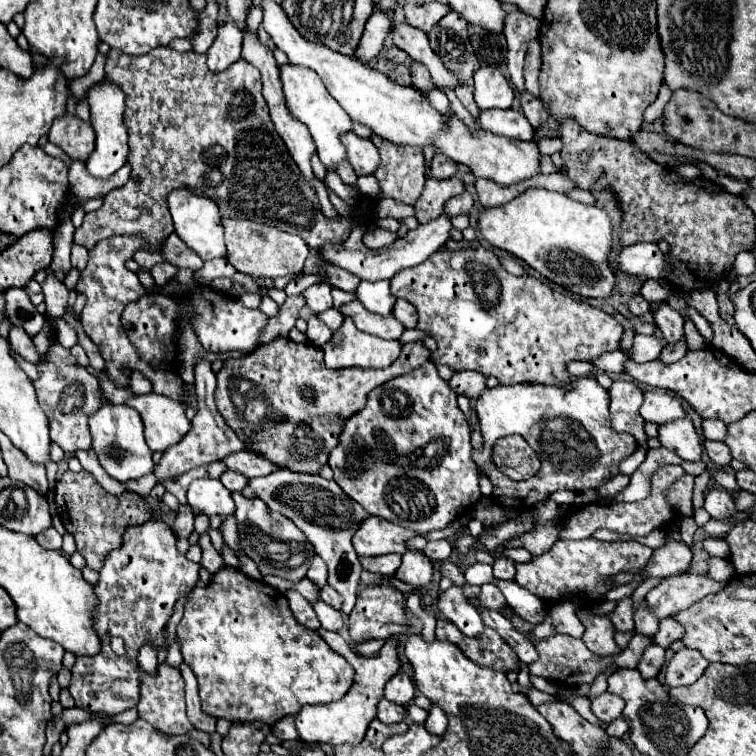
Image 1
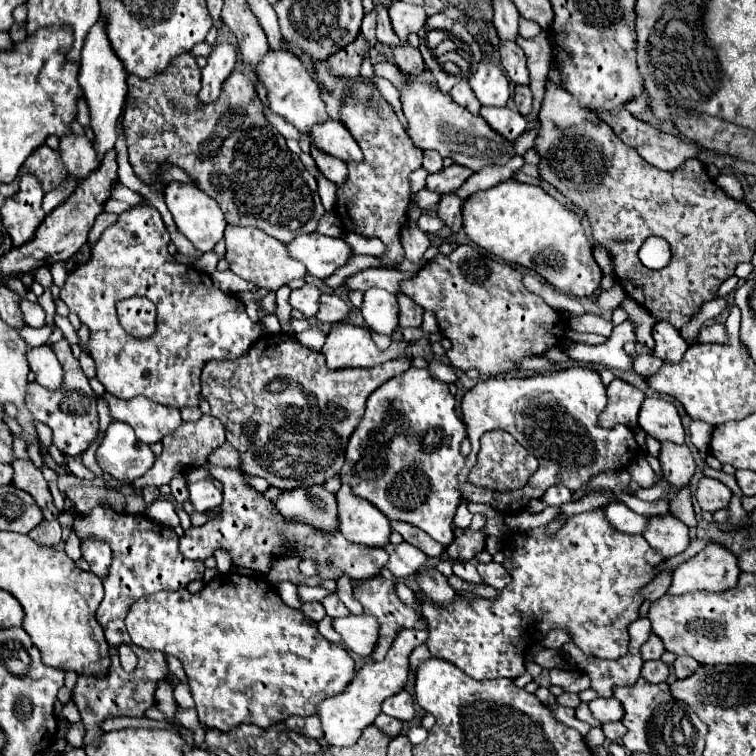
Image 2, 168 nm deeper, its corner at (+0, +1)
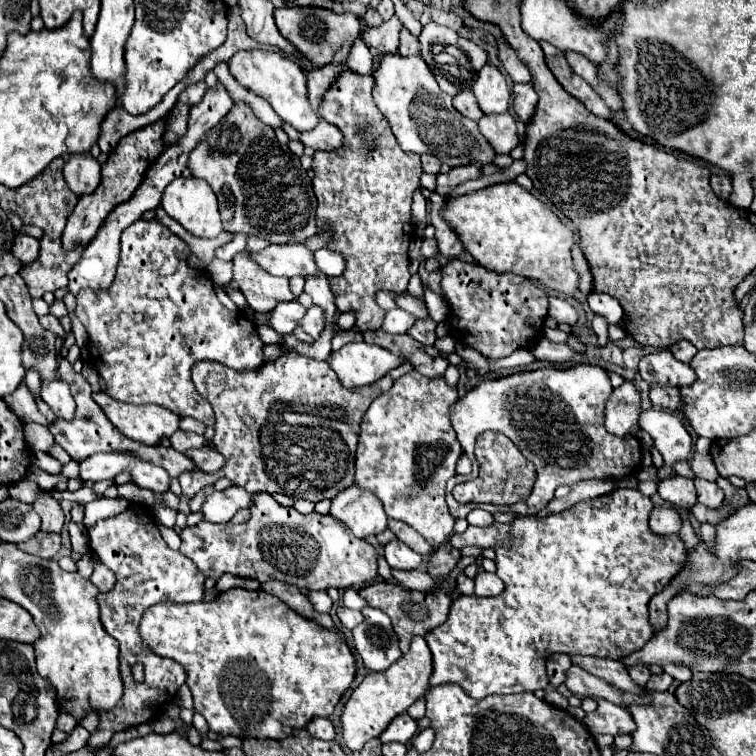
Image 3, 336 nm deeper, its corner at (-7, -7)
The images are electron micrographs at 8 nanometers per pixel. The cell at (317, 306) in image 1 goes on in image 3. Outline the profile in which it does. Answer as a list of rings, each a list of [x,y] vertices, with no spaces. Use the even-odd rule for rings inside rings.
[[[297,300],[279,302],[279,306],[275,310],[271,310],[269,326],[279,334],[289,334],[299,326],[299,322],[305,316],[305,312],[307,312],[307,308],[303,304],[299,304]]]

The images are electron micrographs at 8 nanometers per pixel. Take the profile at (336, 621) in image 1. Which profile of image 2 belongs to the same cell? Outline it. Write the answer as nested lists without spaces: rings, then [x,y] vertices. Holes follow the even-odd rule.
[[[346,616],[334,620],[336,632],[342,636],[344,644],[362,658],[368,658],[378,642],[378,622],[372,616]]]

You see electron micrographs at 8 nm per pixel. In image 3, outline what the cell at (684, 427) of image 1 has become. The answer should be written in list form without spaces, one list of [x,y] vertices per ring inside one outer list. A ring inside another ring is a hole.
[[[685,476],[665,478],[663,482],[659,482],[657,492],[663,500],[669,500],[673,506],[679,506],[679,508],[689,508],[691,504],[697,502],[695,484],[691,478],[685,478]]]

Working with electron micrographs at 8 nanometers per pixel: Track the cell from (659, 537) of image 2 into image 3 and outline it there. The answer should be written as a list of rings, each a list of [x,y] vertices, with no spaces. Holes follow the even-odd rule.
[[[669,506],[653,508],[651,518],[649,518],[649,528],[659,536],[679,534],[681,532],[681,516],[677,514],[675,508],[669,508]]]

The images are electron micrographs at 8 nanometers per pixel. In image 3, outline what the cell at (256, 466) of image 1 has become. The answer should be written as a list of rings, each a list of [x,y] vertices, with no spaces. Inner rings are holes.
[[[205,446],[205,448],[199,448],[199,450],[189,450],[185,456],[189,456],[203,472],[217,472],[225,466],[225,456],[219,454],[211,446]]]

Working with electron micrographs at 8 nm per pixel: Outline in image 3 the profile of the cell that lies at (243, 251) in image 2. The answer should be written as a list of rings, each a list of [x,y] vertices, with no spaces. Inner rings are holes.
[[[247,250],[235,254],[233,258],[233,280],[239,282],[247,304],[255,312],[269,312],[279,302],[295,300],[289,290],[289,280],[263,270]]]

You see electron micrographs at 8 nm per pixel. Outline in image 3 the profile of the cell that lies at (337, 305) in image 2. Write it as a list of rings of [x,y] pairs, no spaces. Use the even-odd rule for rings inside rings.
[[[313,304],[313,306],[307,310],[307,318],[303,318],[301,328],[317,340],[319,334],[323,332],[323,328],[325,328],[325,318],[327,318],[327,316],[325,316],[325,310],[323,310],[321,306]]]

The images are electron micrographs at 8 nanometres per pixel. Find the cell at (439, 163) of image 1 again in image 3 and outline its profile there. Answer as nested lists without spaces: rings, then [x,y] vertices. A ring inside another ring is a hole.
[[[423,154],[421,162],[423,162],[423,170],[427,174],[439,174],[441,172],[441,162],[433,154]]]

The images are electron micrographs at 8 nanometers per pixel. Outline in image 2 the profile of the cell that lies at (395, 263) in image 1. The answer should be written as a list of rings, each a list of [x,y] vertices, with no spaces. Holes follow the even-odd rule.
[[[316,232],[300,234],[300,238],[294,238],[294,242],[288,242],[286,246],[292,258],[304,262],[308,274],[316,278],[328,278],[352,256],[350,246],[342,238],[320,236]]]

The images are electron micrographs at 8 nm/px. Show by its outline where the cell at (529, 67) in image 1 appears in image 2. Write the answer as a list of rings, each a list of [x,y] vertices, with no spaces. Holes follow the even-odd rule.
[[[500,42],[500,58],[508,78],[514,84],[528,84],[528,68],[526,54],[516,42]]]

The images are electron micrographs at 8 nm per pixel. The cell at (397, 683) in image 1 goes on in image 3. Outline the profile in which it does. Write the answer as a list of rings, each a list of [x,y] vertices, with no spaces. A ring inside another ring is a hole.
[[[403,712],[391,720],[391,724],[379,736],[379,740],[381,742],[403,742],[403,744],[407,744],[415,734],[417,734],[417,722],[407,712]]]

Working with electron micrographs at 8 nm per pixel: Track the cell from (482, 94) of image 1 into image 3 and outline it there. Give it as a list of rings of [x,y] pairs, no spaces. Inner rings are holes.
[[[485,64],[479,70],[477,80],[473,84],[473,92],[485,114],[507,112],[509,100],[511,100],[511,90],[507,86],[505,76],[495,66]]]

